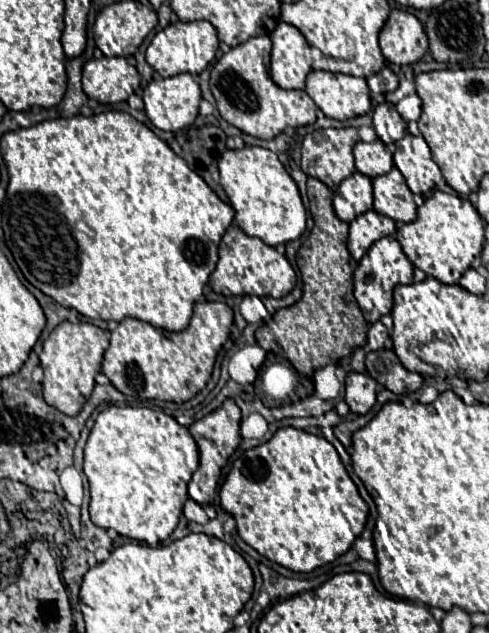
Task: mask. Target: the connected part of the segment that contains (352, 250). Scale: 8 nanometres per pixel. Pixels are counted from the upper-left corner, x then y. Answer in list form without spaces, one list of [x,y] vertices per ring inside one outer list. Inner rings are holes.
[[[369,210],[369,212],[357,216],[349,224],[349,240],[347,240],[349,254],[355,260],[361,260],[373,242],[377,242],[385,236],[393,236],[395,232],[397,232],[397,226],[391,218],[381,216],[375,210]]]

